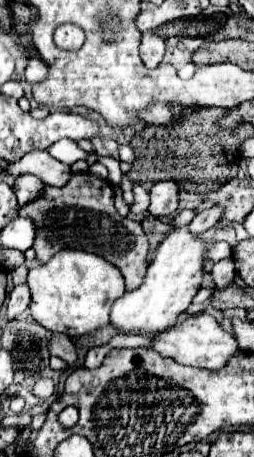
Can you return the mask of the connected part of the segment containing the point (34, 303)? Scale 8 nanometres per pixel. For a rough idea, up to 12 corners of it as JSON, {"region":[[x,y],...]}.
{"region":[[87,251],[29,271],[31,315],[79,337],[109,325],[121,271]]}

